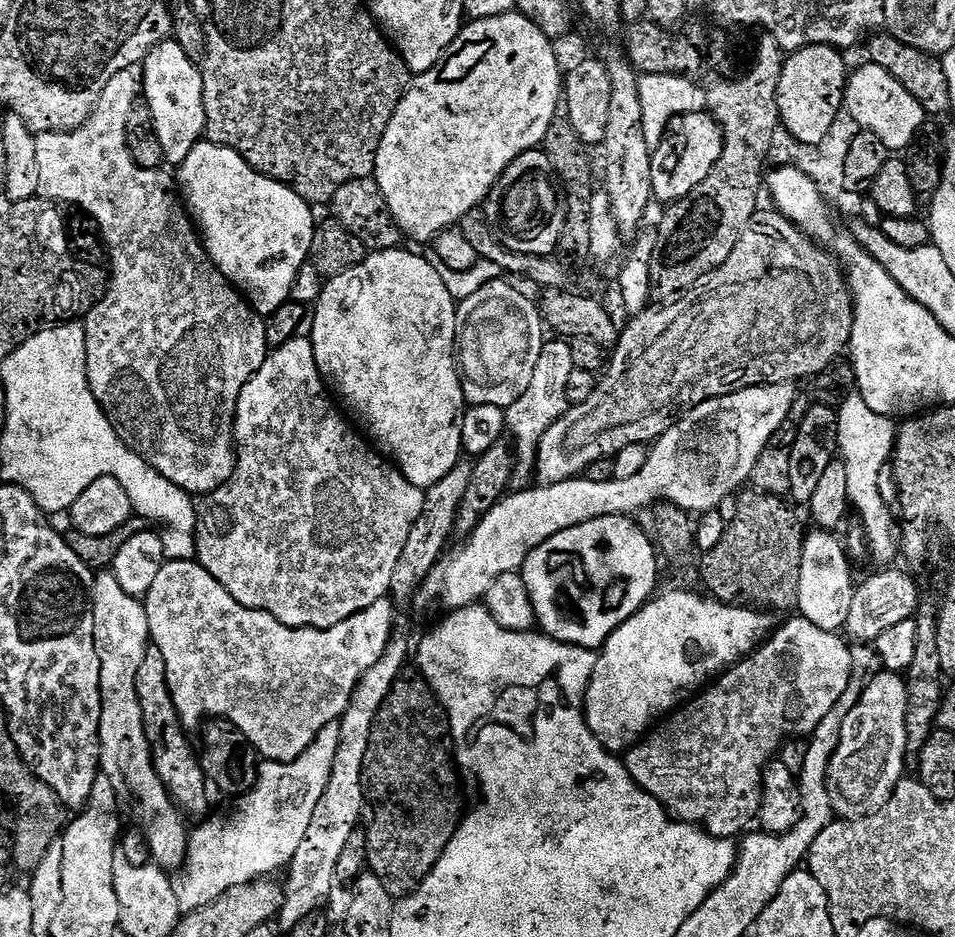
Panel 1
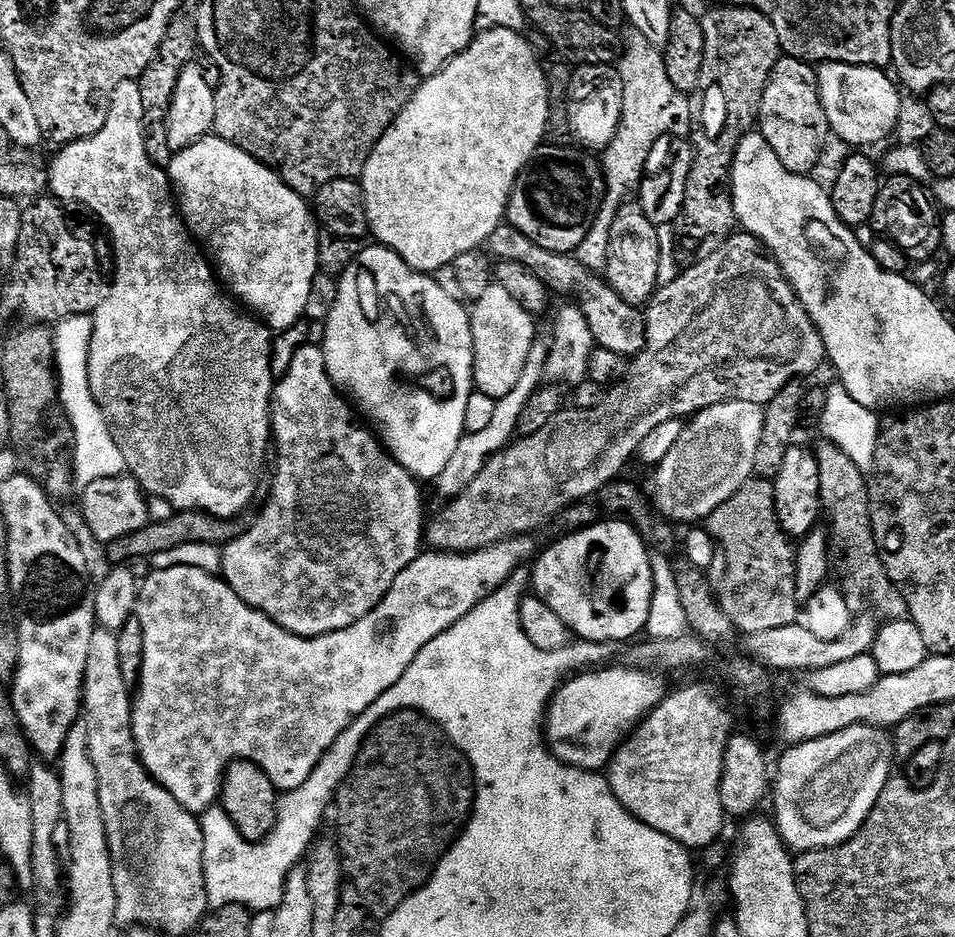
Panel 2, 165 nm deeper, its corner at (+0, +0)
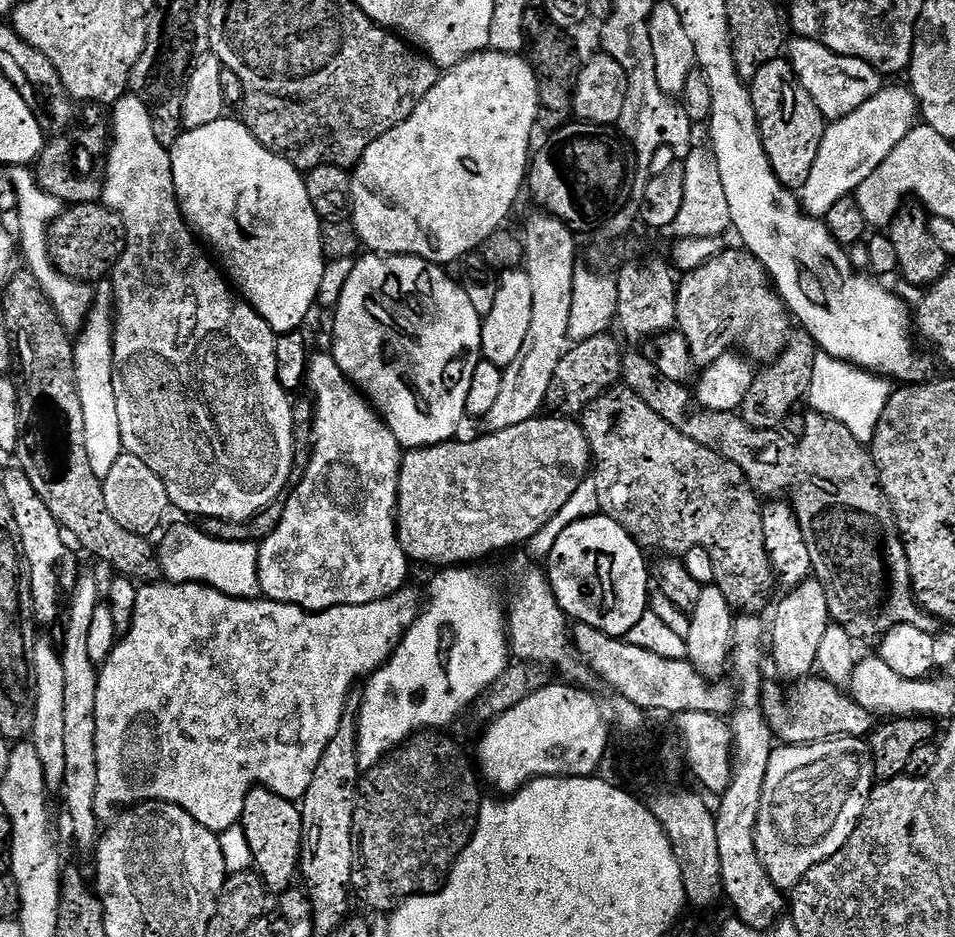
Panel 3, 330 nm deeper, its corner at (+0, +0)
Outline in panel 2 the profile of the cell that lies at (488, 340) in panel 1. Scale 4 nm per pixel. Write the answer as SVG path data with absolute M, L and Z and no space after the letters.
M492 282L479 293L476 309L471 309L474 334L474 384L487 396L501 397L510 394L526 370L536 340L533 313L517 300L503 285Z

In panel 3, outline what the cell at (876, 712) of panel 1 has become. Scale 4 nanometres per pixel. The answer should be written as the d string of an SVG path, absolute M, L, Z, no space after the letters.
M840 736L837 740L823 740L817 744L773 747L758 810L756 849L770 882L774 882L776 888L795 889L815 864L829 860L846 846L872 797L875 774L869 741L859 736Z

